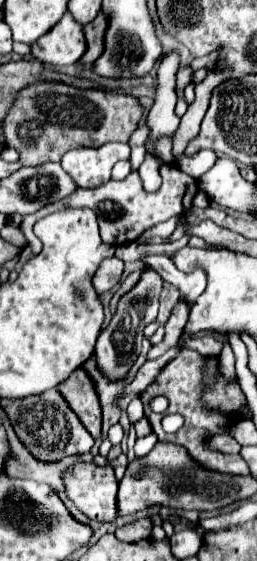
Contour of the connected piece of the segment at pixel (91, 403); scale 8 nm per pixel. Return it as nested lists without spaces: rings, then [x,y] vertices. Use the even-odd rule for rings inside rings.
[[[80,366],[76,368],[66,380],[62,380],[56,390],[64,396],[72,412],[84,424],[84,428],[92,434],[92,438],[102,436],[102,408],[100,398],[96,394],[94,380],[90,374]]]

